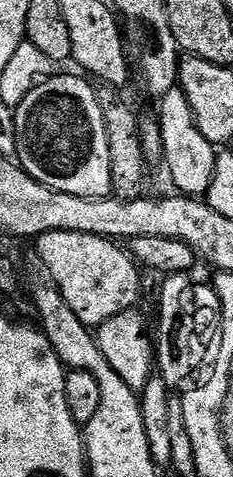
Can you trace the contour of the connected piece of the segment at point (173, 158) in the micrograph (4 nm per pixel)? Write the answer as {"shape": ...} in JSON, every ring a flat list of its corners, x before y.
{"shape":[[179,86,166,90,166,94,159,97,158,104,160,104,158,123,164,147,162,164,168,167,168,176,176,187,173,189,181,196,203,197,212,181,217,149,206,138,202,138,202,130,198,130,196,119,190,110,190,102]]}

